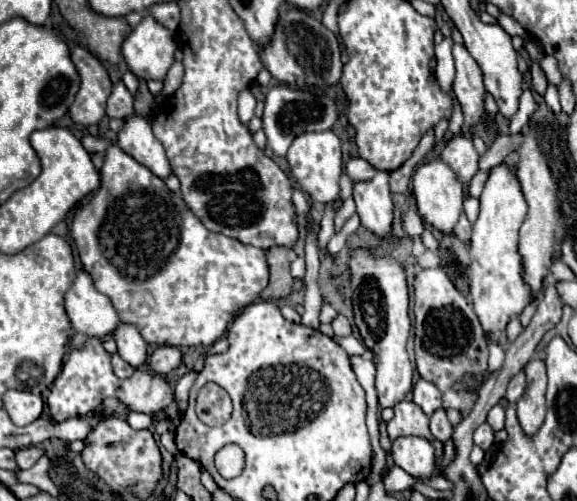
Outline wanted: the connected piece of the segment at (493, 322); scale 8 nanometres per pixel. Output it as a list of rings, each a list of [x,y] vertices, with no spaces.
[[[499,163],[489,171],[483,193],[479,197],[481,211],[477,221],[473,223],[473,235],[469,245],[471,265],[471,293],[475,313],[485,331],[493,333],[493,339],[503,345],[505,343],[505,325],[511,317],[517,317],[529,303],[529,287],[521,277],[521,257],[517,253],[517,233],[521,223],[527,217],[527,201],[523,197],[523,189],[519,189],[519,179],[515,177],[515,167],[507,163]]]

